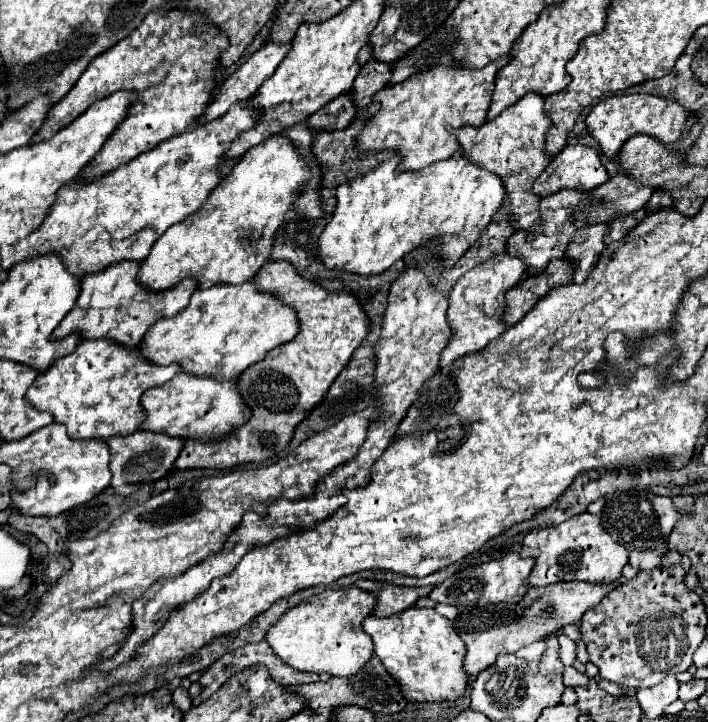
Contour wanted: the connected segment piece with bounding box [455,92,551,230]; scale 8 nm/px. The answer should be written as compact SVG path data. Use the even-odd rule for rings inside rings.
M527 92L513 106L503 110L497 118L487 120L479 128L463 126L455 130L455 136L463 148L463 154L477 162L479 166L495 172L505 186L507 198L511 202L511 220L515 228L531 228L543 222L539 212L541 198L531 192L531 180L535 180L549 164L551 158L545 152L545 134L551 128L551 120L545 112L545 96L537 92Z

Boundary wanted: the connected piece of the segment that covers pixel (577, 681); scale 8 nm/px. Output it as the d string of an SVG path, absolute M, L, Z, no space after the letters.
M571 666L565 668L565 686L571 686L571 688L575 688L575 686L587 686L587 682L589 682L589 678L585 674L579 674Z

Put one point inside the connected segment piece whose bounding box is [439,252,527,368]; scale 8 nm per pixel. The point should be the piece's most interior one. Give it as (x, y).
(477, 306)

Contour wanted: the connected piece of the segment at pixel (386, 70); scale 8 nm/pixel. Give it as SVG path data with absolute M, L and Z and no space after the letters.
M369 60L361 66L355 84L351 88L353 98L357 102L357 108L363 110L365 106L377 106L373 100L369 100L375 92L379 92L383 86L387 86L387 82L391 80L391 64L387 62L379 62L379 60Z

